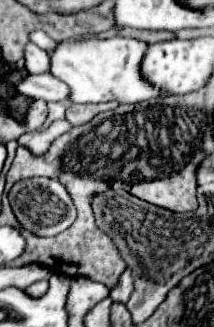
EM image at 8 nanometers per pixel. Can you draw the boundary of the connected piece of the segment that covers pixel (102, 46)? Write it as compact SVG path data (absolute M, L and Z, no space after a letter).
M109 38L109 40L87 40L87 42L61 42L55 52L51 52L51 74L63 80L71 88L71 102L109 102L117 100L143 102L149 98L167 96L163 90L147 82L141 72L143 56L147 54L147 44L135 38Z

